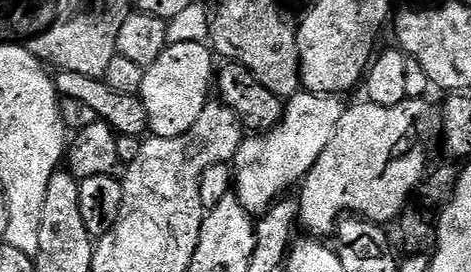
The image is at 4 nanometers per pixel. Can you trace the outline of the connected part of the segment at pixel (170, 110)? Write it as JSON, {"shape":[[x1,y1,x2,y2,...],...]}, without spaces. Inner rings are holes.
{"shape":[[177,42,168,43,167,49,144,71,141,90,138,96,143,99,147,127,152,137,177,138,183,136,201,118,201,110,209,102,213,92,213,52,206,43]]}

